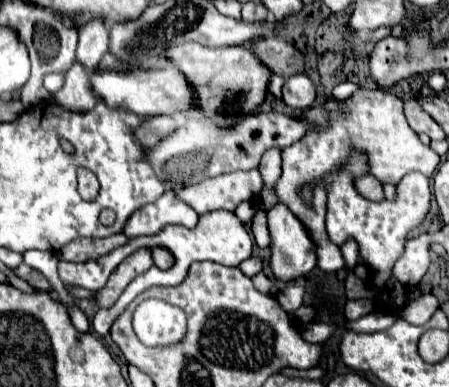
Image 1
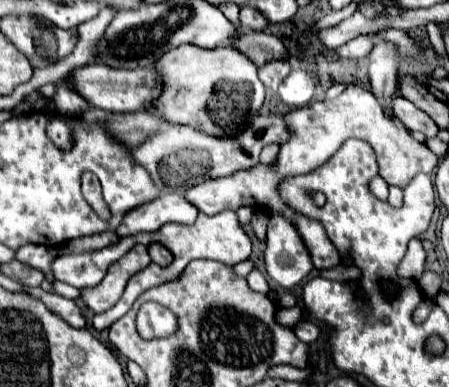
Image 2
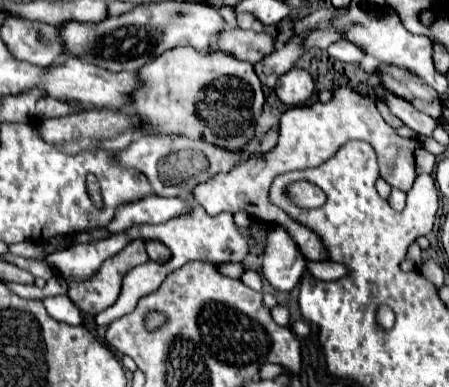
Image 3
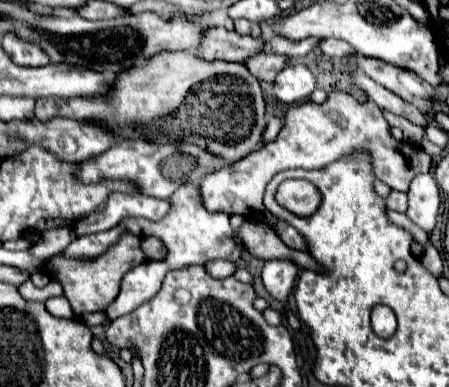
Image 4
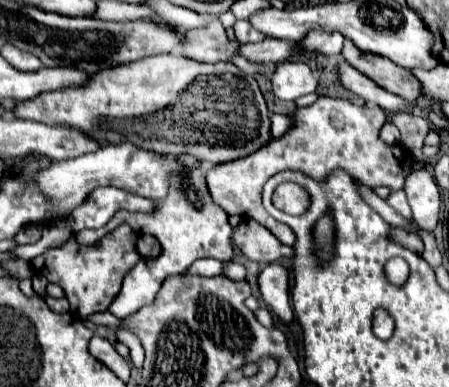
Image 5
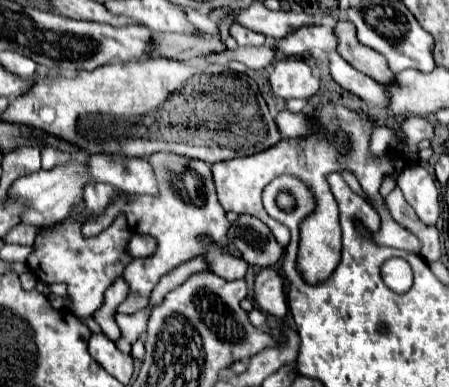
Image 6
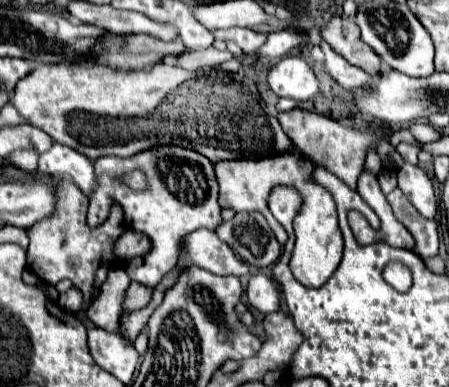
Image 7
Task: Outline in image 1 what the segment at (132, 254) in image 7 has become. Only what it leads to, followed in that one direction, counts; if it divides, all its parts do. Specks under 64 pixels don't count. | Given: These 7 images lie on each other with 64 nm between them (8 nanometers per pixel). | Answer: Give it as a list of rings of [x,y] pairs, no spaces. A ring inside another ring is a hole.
[[[154,248],[152,250],[152,258],[154,258],[154,264],[160,268],[160,270],[168,270],[174,266],[174,256],[164,250],[164,248]]]

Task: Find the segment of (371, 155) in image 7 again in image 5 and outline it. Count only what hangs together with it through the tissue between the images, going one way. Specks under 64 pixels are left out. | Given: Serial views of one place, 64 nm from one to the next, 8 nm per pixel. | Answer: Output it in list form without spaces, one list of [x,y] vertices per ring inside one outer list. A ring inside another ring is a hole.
[[[385,123],[380,131],[380,138],[387,144],[394,145],[400,142],[400,132],[392,123]]]

